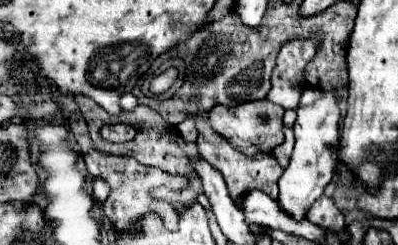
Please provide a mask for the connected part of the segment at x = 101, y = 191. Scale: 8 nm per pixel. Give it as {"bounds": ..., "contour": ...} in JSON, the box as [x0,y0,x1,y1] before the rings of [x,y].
{"bounds":[93,179,110,202],"contour":[[[97,179],[93,184],[93,194],[95,201],[103,202],[110,194],[109,185],[102,179]]]}

